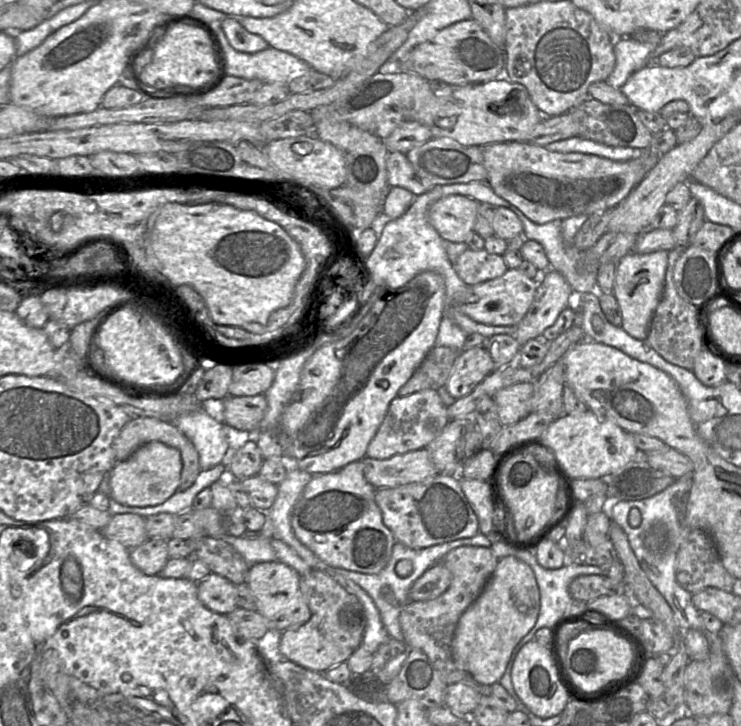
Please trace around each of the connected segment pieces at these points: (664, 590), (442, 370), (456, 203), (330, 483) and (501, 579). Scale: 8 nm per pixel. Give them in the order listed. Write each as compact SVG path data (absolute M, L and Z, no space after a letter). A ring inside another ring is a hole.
M693 472L691 474L686 474L680 478L677 478L675 479L675 481L670 485L668 486L666 489L662 490L661 492L651 496L651 497L648 497L648 498L645 498L645 499L641 499L641 500L633 500L633 501L619 501L617 502L611 509L611 514L610 514L610 519L612 522L618 524L623 530L624 532L626 533L627 535L627 538L628 538L628 541L629 541L629 544L640 564L640 567L642 568L642 570L644 571L644 573L646 574L647 578L650 580L650 582L656 587L656 589L663 595L663 597L666 599L667 603L669 604L669 606L671 607L672 611L673 611L673 616L674 616L674 619L679 627L679 629L681 631L686 631L688 629L695 629L695 630L698 630L700 632L702 632L703 634L705 634L709 640L709 649L710 649L710 645L711 645L711 639L713 636L718 636L718 635L712 635L712 634L709 634L705 628L705 625L703 623L703 620L701 618L701 615L700 615L700 611L694 606L693 602L692 602L692 594L689 593L688 591L686 591L684 588L682 588L679 583L677 582L676 580L676 576L675 576L675 561L676 561L676 556L677 556L677 552L678 552L678 547L679 547L679 544L680 544L680 518L678 516L678 513L677 513L677 510L676 510L676 507L674 506L673 504L673 498L675 497L675 495L677 494L688 494L689 490L691 489L692 487L692 478L693 478ZM632 509L638 509L641 513L641 523L639 526L637 527L632 527L630 525L630 523L628 522L628 516L629 516L629 513Z
M434 346L399 389L398 396L405 397L422 390L437 390L445 386L459 352L446 346Z
M449 195L437 200L428 211L428 219L438 234L447 241L467 241L473 232L478 202L463 195Z
M355 461L340 470L313 475L299 495L292 510L291 524L296 537L326 564L365 574L377 574L388 564L395 538L384 524L375 502L376 489L365 479L362 461Z
M515 556L500 559L479 597L461 615L452 641L456 665L485 685L493 685L503 676L511 654L520 640L533 628L540 611L540 591L532 568Z

